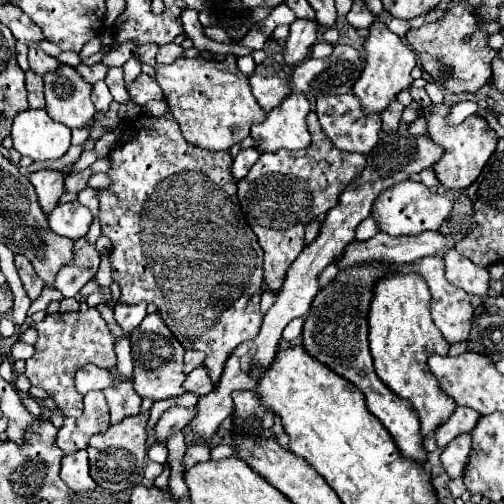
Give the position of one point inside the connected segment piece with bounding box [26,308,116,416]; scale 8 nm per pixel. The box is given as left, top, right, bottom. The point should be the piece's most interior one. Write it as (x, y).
(66, 342)

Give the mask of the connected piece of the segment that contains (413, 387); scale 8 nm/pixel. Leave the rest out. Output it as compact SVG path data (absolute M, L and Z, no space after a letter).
M390 274L384 280L378 280L376 288L374 288L374 300L370 304L368 324L370 324L370 336L368 336L370 338L370 352L374 358L374 368L376 368L378 378L394 394L398 394L400 398L408 400L414 406L414 410L418 412L418 418L420 418L422 436L432 434L456 410L456 402L440 390L436 378L432 376L432 372L428 368L428 362L426 362L432 352L436 352L440 356L448 354L448 344L444 342L440 330L434 326L434 322L430 318L430 292L428 292L426 282L418 274L404 274L404 276Z

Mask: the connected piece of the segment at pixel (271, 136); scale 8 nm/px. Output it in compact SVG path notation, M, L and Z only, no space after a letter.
M290 94L282 100L280 106L272 108L266 114L262 124L254 124L250 128L252 138L256 140L256 148L260 152L276 152L280 148L286 150L302 150L310 144L310 132L306 128L306 114L310 112L310 102L304 94Z

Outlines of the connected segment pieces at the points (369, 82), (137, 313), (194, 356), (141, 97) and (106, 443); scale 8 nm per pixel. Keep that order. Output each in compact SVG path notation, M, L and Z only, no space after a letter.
M374 22L370 26L370 36L364 44L366 50L366 66L358 82L354 84L352 92L358 96L364 114L380 114L388 108L388 104L406 88L410 88L412 78L410 70L416 66L416 54L412 54L412 48L400 40L394 32L390 32L382 22Z
M116 302L114 316L116 316L116 322L122 326L122 330L130 334L144 320L144 316L146 316L146 302L140 302L140 304Z
M188 350L188 352L186 352L186 356L184 356L184 372L186 372L186 374L190 374L194 368L202 366L204 358L206 358L206 356L204 356L204 352Z
M140 74L134 82L130 82L126 86L130 98L144 106L148 100L164 100L164 94L162 94L162 88L156 84L154 78L150 78L148 74Z
M148 412L124 418L122 422L110 426L104 434L96 434L90 438L88 444L90 476L96 480L96 484L110 492L122 492L142 482L146 468L146 424Z

